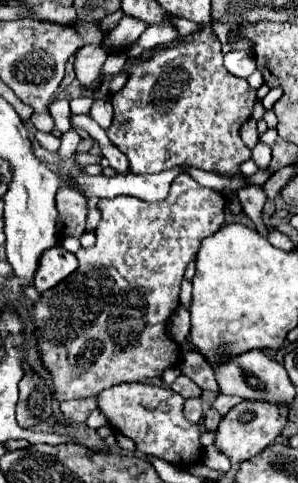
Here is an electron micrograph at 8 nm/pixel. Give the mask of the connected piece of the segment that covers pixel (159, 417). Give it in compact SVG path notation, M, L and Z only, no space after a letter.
M142 382L118 384L100 392L98 408L104 412L112 430L130 438L136 444L136 450L142 454L154 454L170 464L180 466L192 464L196 458L202 456L198 424L190 424L184 420L184 400L170 388Z

